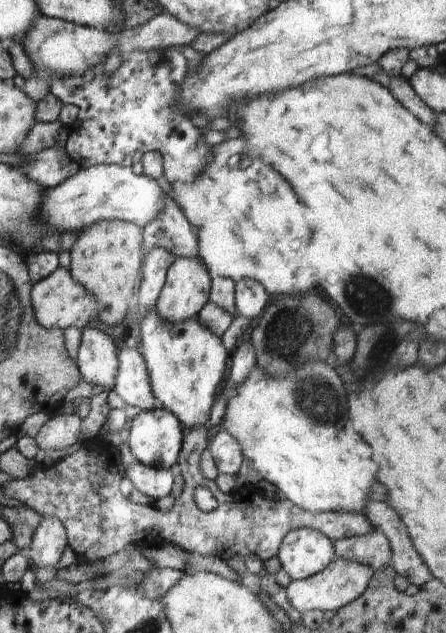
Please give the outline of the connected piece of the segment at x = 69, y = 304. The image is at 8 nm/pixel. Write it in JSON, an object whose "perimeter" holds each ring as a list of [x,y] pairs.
{"perimeter":[[[61,266],[45,279],[34,283],[31,301],[34,302],[38,321],[47,328],[64,330],[65,328],[76,327],[82,330],[98,317],[96,299],[78,281],[74,280],[70,270]]]}

